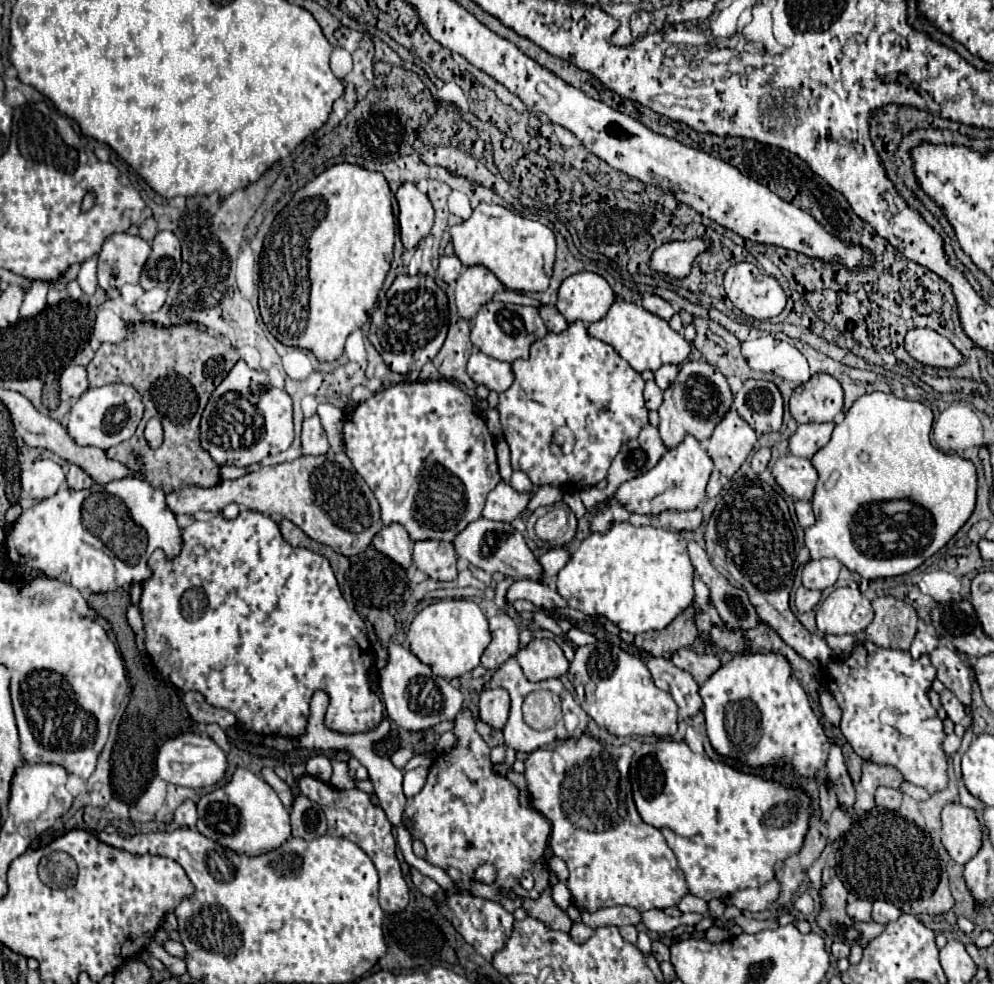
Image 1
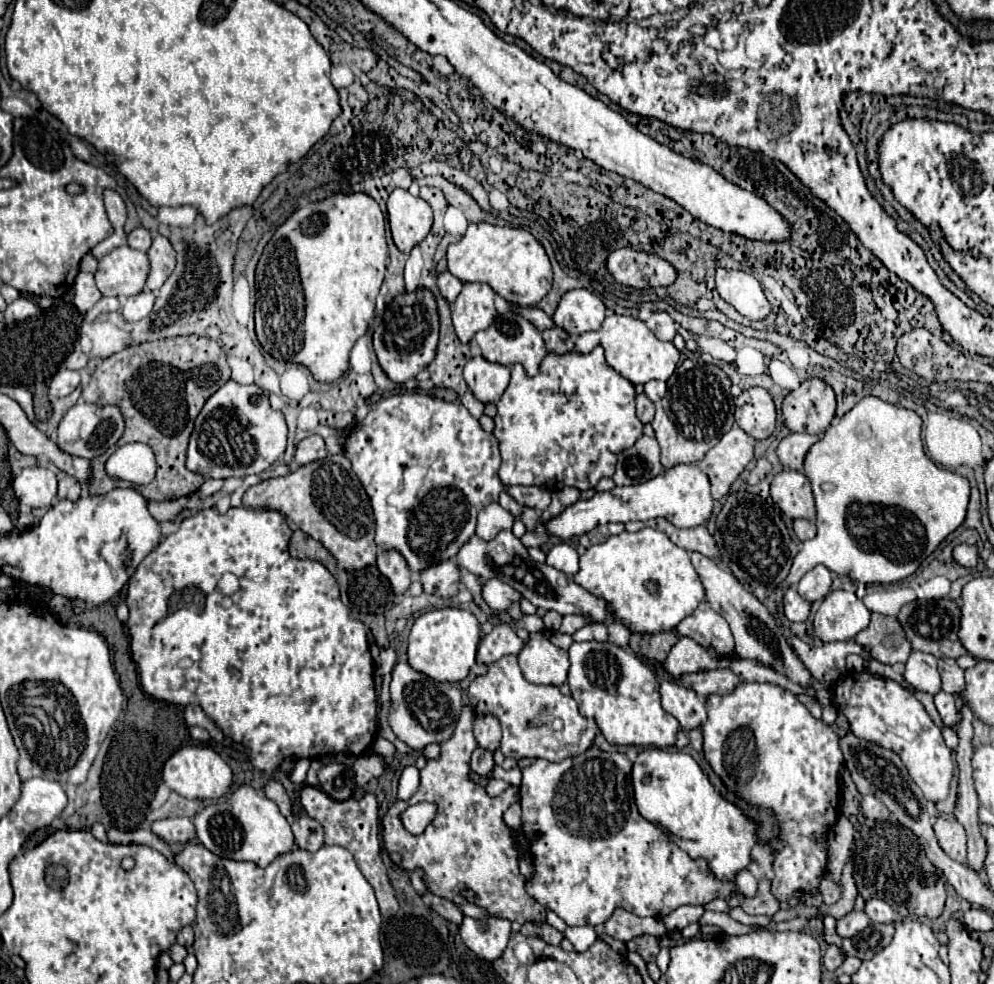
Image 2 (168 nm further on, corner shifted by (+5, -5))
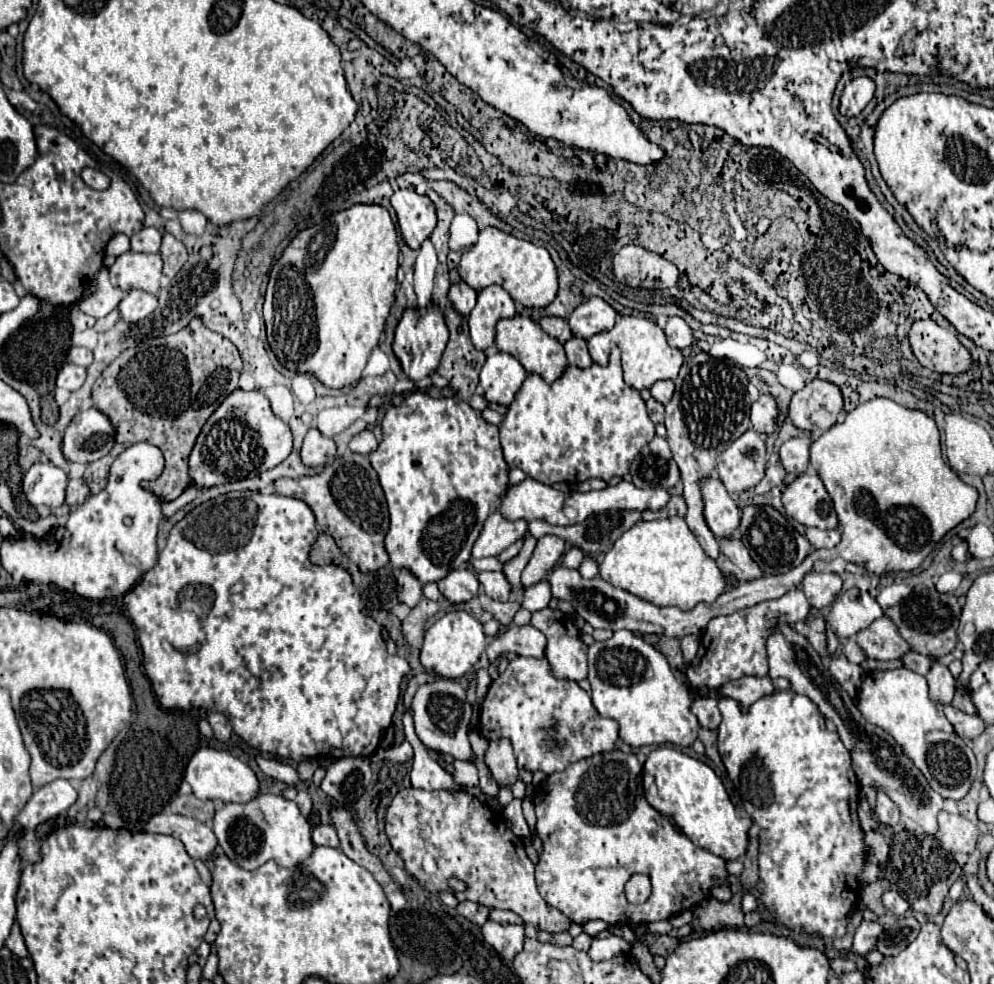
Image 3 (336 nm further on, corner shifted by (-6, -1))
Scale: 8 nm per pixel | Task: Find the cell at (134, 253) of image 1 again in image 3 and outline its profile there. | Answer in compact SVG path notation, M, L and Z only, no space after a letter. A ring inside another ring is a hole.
M126 252L116 258L109 268L110 280L116 287L130 292L134 288L158 294L160 276L162 276L162 258L160 254L138 254Z

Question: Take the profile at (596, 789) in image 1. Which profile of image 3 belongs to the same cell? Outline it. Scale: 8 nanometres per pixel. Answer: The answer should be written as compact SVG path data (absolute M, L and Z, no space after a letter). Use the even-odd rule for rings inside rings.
M622 750L604 752L580 760L564 772L554 772L536 796L534 806L538 816L536 836L544 846L540 862L536 864L538 892L550 906L564 912L576 924L586 924L596 918L606 924L626 926L668 920L682 910L696 908L702 900L710 898L710 890L716 884L722 884L728 878L726 862L720 856L692 844L666 816L646 802L642 788L642 764L634 754L626 754ZM636 872L648 874L652 880L652 896L644 904L630 904L624 896L624 884Z

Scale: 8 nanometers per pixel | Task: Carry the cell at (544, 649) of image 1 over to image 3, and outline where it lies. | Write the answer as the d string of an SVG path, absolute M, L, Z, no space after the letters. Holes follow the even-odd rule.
M544 608L544 610L538 610L532 614L532 626L538 628L548 638L546 660L550 662L554 676L566 678L566 680L576 680L576 682L580 682L588 676L588 658L586 658L588 646L582 642L572 616L560 612L558 608Z

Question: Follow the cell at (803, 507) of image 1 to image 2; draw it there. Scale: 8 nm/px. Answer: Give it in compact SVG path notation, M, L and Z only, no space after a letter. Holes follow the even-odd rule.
M797 518L793 520L793 530L797 534L799 540L809 540L815 536L817 528L815 528L815 522L813 520L805 520L805 518Z

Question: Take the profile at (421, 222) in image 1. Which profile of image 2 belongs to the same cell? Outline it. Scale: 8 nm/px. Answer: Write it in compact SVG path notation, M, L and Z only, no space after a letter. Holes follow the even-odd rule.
M395 188L389 194L387 212L393 242L405 254L411 252L411 248L417 246L431 230L431 206L417 196L411 196L407 190Z

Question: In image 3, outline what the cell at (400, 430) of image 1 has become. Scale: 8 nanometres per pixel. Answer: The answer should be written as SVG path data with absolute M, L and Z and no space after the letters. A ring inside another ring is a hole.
M414 392L406 398L406 404L402 406L392 406L384 420L382 420L382 442L378 446L378 450L374 450L372 454L368 454L370 458L370 464L372 468L378 472L378 478L380 478L380 484L384 488L384 494L386 494L386 500L388 500L388 510L390 510L390 530L386 534L386 552L390 556L390 564L398 570L406 568L408 572L412 572L422 584L428 584L428 582L438 582L442 578L446 578L446 574L450 574L450 570L458 570L460 566L464 566L468 560L470 560L470 550L472 550L472 544L476 542L482 526L484 526L484 520L498 510L500 506L500 494L508 488L508 464L502 456L502 448L500 448L500 440L498 440L498 426L492 426L488 422L482 420L480 412L470 408L468 402L464 400L458 400L458 398L430 398L428 394L422 394L422 392Z

